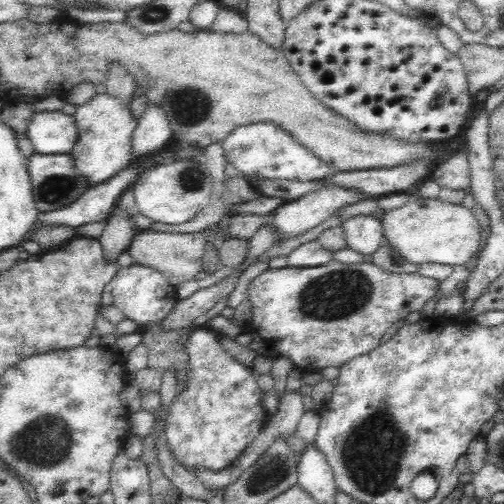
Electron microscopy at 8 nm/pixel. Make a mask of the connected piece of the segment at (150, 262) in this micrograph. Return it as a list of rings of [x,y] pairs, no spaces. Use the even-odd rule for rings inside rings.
[[[206,229],[193,234],[172,234],[172,232],[139,231],[128,245],[127,252],[134,263],[150,266],[158,270],[169,284],[178,285],[192,280],[203,270],[203,257],[206,245],[211,242],[211,234]]]

